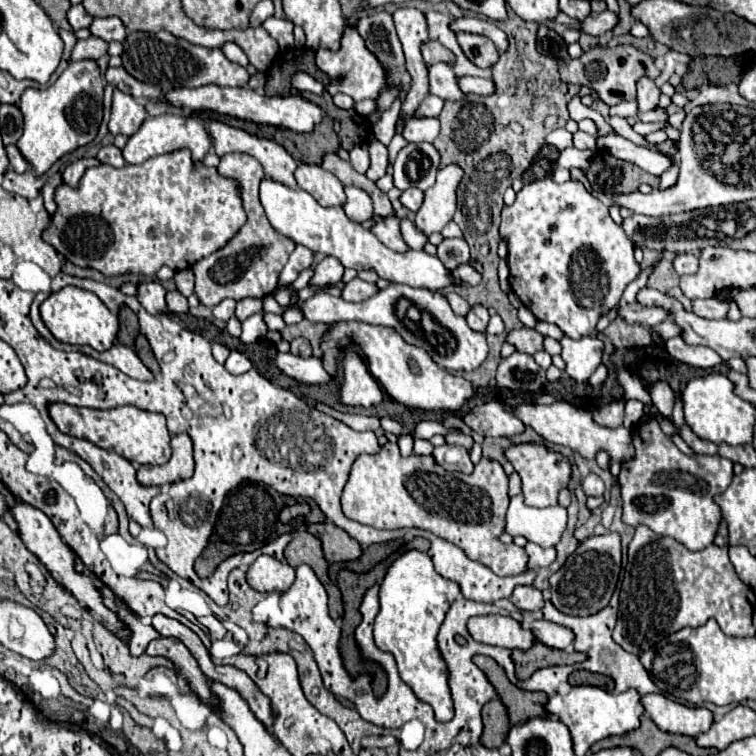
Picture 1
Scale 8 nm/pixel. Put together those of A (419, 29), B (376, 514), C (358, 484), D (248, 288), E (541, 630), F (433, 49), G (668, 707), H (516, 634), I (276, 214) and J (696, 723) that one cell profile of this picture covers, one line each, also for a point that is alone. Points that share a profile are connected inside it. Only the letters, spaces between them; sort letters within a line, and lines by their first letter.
A
B C
D
E
F
G J
H
I

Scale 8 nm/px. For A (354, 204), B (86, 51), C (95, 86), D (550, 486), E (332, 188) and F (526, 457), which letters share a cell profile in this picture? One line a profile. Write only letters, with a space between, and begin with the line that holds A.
A
B
C
D F
E

